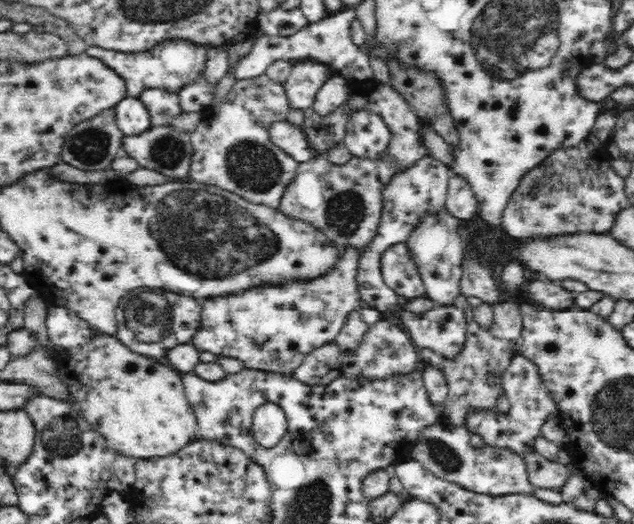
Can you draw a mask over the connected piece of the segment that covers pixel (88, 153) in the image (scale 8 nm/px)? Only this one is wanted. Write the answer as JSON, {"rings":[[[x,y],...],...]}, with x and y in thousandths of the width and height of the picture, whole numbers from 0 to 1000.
{"rings":[[[181,204],[164,206],[110,248],[98,281],[98,307],[129,324],[167,324],[194,294],[197,256],[185,239]]]}

